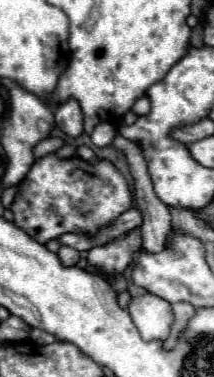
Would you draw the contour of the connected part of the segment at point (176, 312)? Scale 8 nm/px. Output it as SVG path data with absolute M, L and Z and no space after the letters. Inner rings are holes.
M171 303L171 311L173 311L173 317L175 317L175 323L173 323L175 331L171 331L171 337L177 337L179 331L183 331L187 319L193 315L195 309L189 303Z

